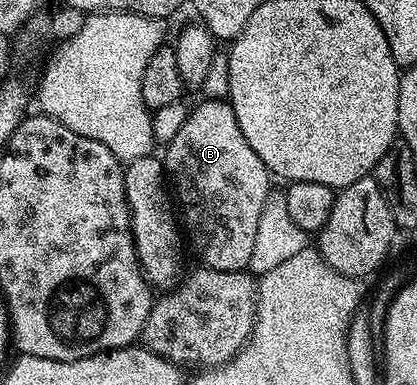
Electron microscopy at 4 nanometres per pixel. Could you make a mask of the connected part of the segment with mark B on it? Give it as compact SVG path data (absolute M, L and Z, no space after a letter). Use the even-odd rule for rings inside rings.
M204 99L201 102L201 105L191 106L182 130L182 139L163 146L164 171L174 190L187 240L189 237L193 247L196 248L196 257L200 260L197 262L209 269L244 271L248 269L250 254L254 252L258 219L262 216L262 207L270 192L268 186L270 174L262 159L254 155L254 147L246 143L246 135L242 135L242 127L238 127L238 119L231 104L224 99Z

